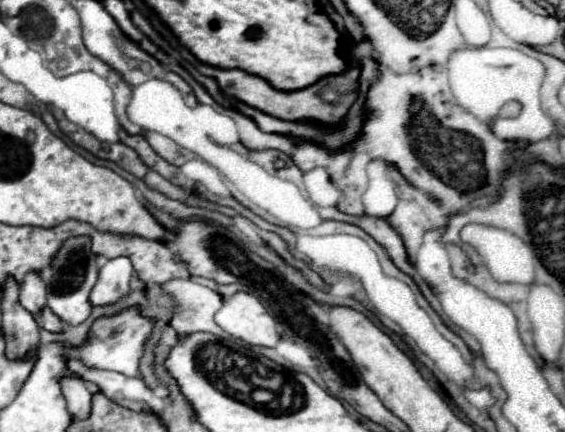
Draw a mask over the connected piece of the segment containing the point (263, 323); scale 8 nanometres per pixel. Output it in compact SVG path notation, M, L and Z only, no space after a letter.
M238 292L234 294L230 300L224 302L224 306L218 310L216 314L216 324L228 332L230 336L244 340L252 346L266 346L266 348L276 348L280 336L276 332L276 320L266 312L266 308L258 302L256 296L246 294L246 292Z

